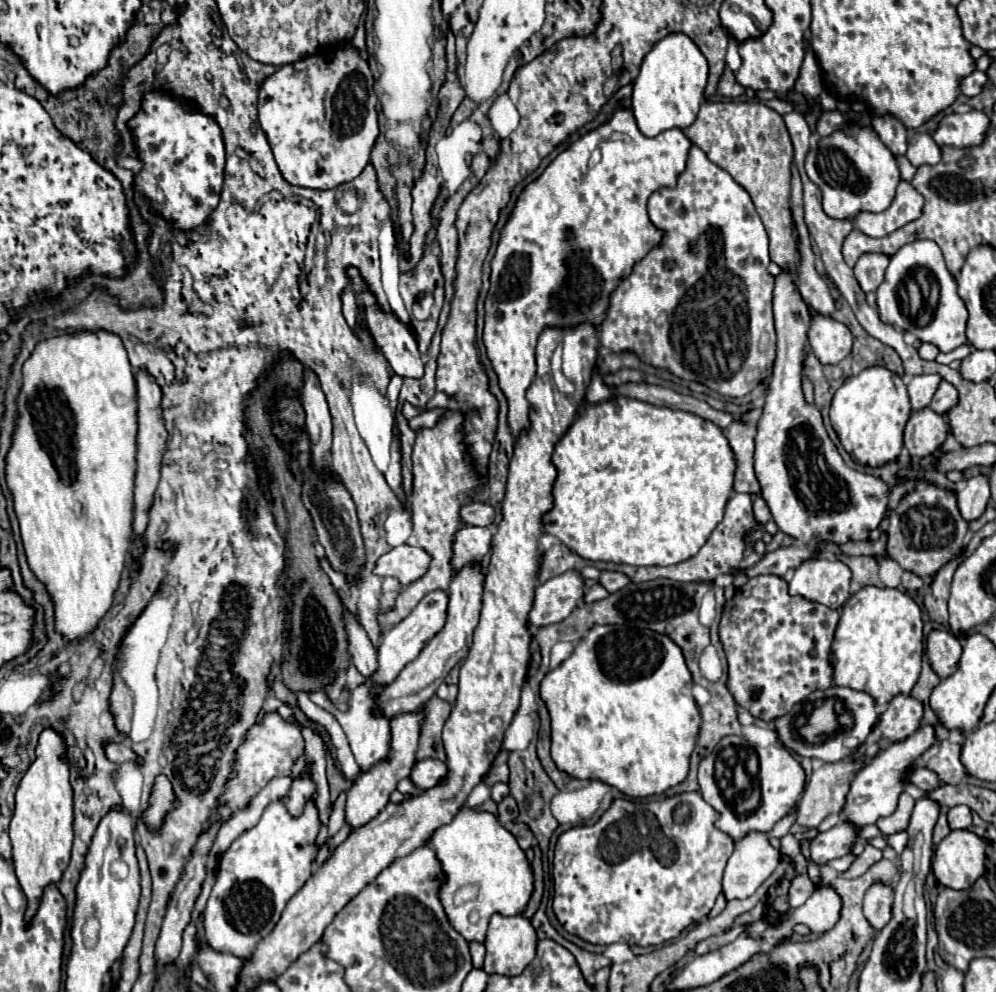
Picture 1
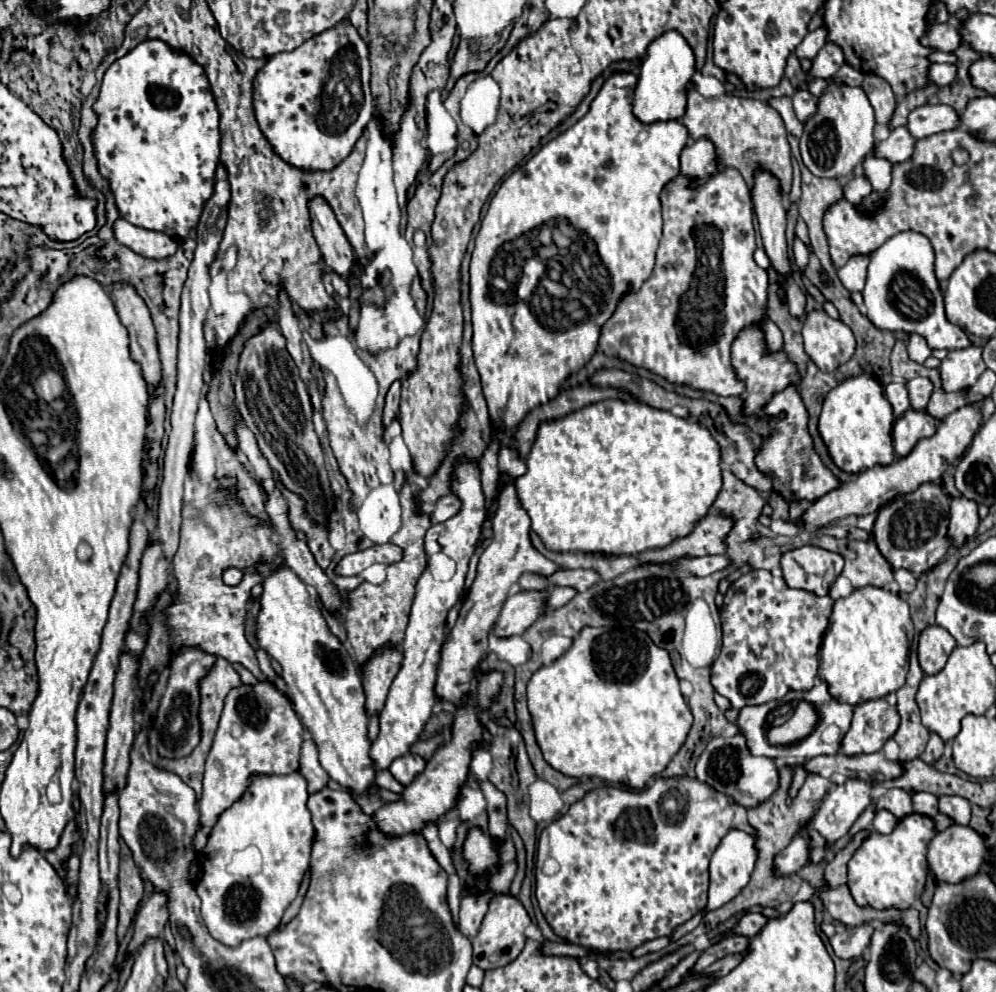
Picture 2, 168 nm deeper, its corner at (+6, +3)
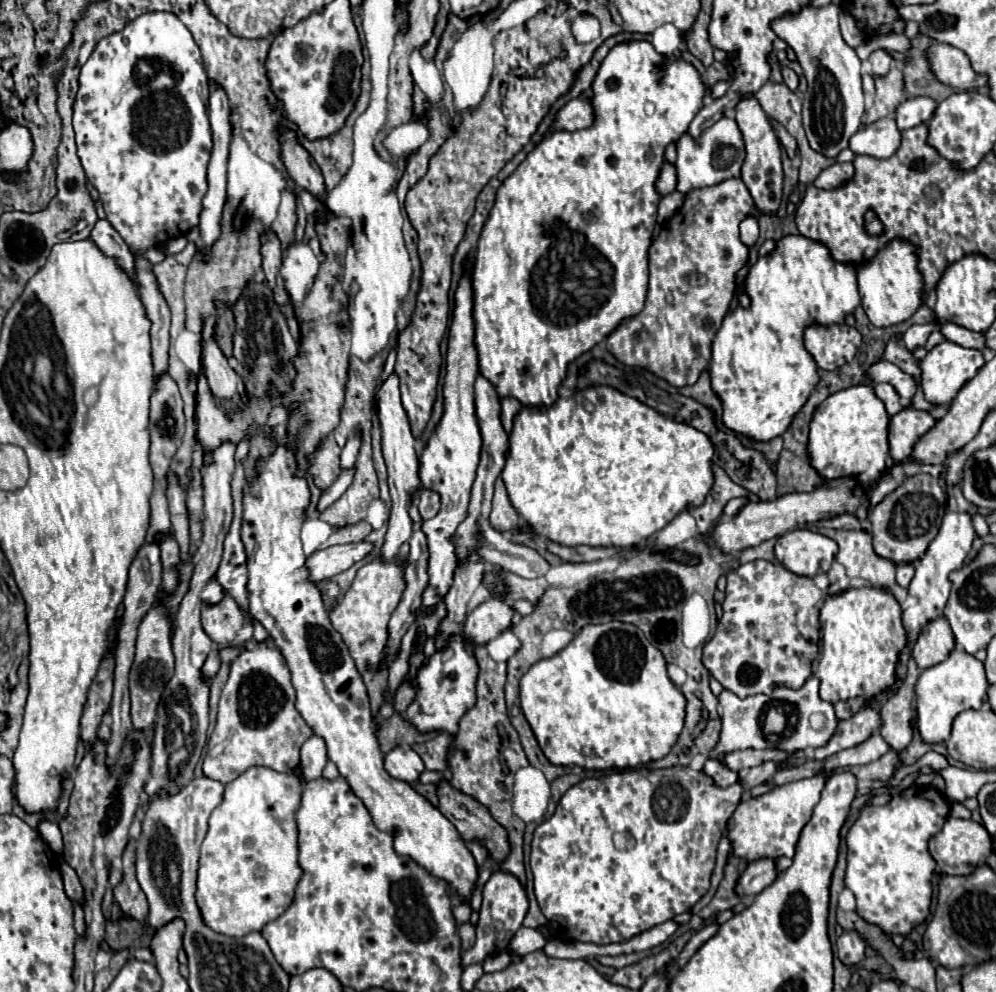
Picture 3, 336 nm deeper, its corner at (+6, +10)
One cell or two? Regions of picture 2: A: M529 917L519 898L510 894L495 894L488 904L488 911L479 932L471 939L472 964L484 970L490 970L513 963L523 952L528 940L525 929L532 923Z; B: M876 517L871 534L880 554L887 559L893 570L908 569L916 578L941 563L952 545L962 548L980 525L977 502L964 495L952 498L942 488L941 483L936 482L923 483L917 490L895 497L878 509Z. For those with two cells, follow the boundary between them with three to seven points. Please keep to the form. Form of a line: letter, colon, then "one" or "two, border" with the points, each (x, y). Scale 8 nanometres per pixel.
A: one
B: two, border (951, 497), (947, 532), (953, 544)

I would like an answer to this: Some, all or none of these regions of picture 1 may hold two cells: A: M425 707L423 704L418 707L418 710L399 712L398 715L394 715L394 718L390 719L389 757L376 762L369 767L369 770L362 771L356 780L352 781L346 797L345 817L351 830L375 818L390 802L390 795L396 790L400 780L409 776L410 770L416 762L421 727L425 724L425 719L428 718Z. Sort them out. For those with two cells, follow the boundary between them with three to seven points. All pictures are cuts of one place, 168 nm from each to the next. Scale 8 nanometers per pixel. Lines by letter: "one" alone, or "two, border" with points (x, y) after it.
A: one

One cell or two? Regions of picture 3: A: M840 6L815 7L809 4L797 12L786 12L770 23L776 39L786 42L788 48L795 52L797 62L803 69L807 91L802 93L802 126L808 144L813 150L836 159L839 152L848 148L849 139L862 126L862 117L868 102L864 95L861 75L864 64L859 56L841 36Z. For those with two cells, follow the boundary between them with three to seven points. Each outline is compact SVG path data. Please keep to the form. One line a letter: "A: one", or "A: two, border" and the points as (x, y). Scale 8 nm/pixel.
A: one

